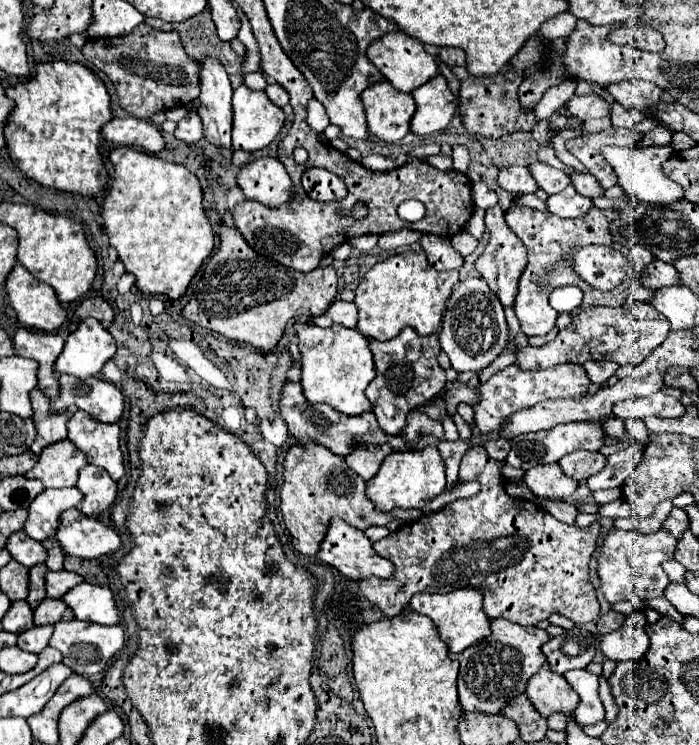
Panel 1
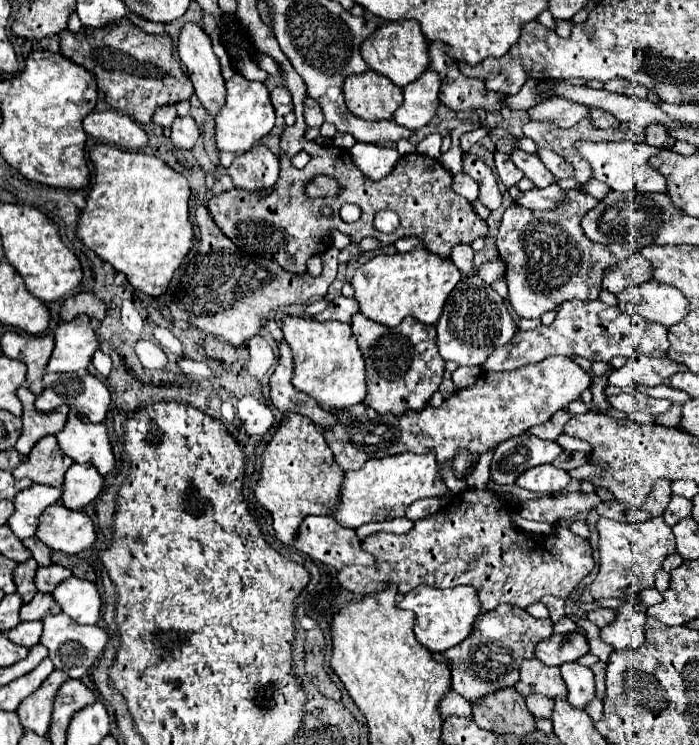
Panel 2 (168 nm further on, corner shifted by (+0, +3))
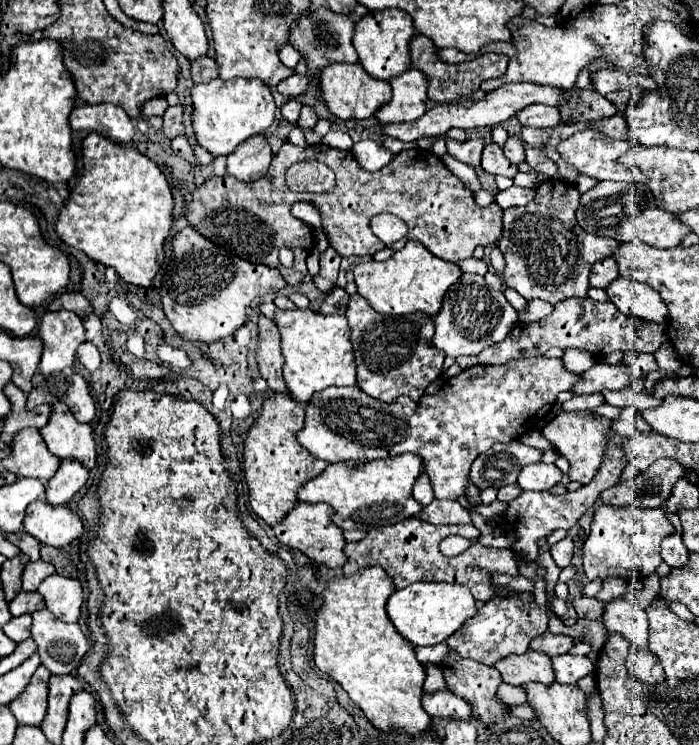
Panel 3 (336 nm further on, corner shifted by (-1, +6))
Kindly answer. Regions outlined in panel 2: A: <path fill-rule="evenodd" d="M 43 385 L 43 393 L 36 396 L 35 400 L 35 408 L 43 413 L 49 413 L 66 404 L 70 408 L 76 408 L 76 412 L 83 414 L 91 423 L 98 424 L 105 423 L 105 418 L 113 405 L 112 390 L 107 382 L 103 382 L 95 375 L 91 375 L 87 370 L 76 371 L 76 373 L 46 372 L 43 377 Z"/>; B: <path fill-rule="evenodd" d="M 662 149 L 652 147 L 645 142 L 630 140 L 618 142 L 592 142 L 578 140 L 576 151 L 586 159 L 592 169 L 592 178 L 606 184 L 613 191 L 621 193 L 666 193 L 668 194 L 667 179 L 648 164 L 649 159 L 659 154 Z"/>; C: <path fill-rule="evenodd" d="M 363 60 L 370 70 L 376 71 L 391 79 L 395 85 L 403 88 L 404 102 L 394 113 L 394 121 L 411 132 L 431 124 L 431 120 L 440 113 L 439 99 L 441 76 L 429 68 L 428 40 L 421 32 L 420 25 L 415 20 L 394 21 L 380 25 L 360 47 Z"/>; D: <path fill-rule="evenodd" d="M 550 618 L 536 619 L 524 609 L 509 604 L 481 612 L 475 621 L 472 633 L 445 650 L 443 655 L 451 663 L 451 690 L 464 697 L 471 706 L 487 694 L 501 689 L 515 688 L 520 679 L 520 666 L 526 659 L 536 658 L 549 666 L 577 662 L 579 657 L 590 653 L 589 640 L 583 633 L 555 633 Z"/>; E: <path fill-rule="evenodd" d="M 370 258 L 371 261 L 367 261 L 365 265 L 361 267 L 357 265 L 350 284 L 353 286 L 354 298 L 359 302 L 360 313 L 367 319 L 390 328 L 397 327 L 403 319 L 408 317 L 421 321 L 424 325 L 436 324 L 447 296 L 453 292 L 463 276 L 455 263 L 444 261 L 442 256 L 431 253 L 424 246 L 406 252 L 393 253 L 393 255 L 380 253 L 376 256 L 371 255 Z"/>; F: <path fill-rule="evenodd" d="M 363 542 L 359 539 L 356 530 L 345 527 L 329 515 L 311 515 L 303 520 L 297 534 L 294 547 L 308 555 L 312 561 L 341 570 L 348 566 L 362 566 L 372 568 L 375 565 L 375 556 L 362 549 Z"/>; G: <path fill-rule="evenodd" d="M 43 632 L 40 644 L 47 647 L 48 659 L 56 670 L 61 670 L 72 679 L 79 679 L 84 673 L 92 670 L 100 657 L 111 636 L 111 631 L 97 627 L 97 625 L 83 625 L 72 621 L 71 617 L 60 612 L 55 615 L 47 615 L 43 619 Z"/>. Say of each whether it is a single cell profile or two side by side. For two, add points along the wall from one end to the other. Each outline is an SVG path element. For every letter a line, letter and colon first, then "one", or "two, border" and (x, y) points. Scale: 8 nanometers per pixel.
A: one
B: one
C: two, border (428, 68), (417, 78), (401, 87)
D: two, border (553, 631), (534, 648), (536, 657)
E: one
F: one
G: one

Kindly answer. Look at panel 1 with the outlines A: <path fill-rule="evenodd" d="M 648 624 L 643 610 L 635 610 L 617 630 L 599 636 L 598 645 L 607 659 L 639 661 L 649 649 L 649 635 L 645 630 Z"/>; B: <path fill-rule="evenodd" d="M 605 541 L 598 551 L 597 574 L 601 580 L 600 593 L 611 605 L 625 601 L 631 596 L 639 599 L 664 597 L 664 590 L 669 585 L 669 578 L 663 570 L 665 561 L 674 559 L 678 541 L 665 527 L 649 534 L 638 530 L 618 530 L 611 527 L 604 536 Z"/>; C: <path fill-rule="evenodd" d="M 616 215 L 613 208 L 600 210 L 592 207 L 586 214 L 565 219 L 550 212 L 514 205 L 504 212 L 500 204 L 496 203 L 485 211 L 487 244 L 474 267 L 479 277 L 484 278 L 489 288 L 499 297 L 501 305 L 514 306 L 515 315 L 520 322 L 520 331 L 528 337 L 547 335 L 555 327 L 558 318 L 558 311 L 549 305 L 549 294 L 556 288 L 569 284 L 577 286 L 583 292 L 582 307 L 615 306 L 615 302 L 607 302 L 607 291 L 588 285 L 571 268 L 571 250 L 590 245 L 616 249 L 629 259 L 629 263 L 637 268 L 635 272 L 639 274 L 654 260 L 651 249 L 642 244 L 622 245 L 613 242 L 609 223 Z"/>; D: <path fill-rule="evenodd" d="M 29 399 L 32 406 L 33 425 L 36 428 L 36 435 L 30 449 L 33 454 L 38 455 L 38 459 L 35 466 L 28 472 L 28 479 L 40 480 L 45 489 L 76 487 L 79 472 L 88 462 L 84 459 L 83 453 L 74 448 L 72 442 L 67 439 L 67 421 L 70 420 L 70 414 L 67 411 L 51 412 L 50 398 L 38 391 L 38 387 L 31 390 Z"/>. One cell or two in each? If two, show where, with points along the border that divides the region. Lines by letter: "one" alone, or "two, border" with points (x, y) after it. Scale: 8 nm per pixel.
A: one
B: one
C: two, border (504, 212), (503, 221), (516, 235), (526, 252), (526, 265), (518, 279), (514, 305)
D: two, border (66, 439), (59, 439), (47, 445), (38, 455)

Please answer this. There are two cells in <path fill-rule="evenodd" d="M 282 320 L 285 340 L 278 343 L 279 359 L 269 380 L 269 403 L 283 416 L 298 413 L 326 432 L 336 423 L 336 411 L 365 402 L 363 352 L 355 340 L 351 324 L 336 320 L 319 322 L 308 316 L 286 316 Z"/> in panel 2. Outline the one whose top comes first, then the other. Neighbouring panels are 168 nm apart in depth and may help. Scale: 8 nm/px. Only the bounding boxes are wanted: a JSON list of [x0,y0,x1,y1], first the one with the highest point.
[[282,316,365,413],[269,342,336,432]]

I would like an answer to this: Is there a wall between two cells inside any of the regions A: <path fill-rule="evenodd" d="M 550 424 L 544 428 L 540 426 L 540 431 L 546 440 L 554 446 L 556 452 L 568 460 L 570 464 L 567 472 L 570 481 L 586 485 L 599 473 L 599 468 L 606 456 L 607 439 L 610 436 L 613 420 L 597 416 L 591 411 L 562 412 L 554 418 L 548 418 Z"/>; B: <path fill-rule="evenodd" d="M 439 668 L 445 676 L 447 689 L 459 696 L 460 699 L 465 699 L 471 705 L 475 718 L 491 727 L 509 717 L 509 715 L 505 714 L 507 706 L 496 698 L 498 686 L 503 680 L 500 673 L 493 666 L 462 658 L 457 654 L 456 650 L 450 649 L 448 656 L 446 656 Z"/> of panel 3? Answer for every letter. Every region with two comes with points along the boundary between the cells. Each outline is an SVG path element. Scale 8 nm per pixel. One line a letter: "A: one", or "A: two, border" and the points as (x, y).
A: one
B: one

